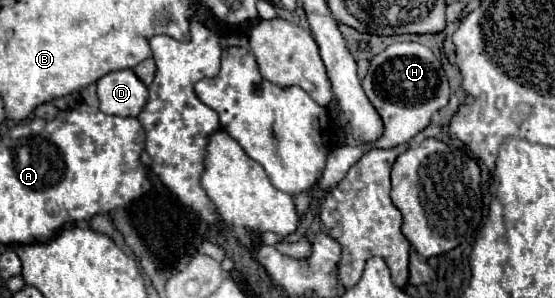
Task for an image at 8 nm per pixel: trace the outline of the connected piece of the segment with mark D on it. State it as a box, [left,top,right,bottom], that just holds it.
[96,70,148,116]

